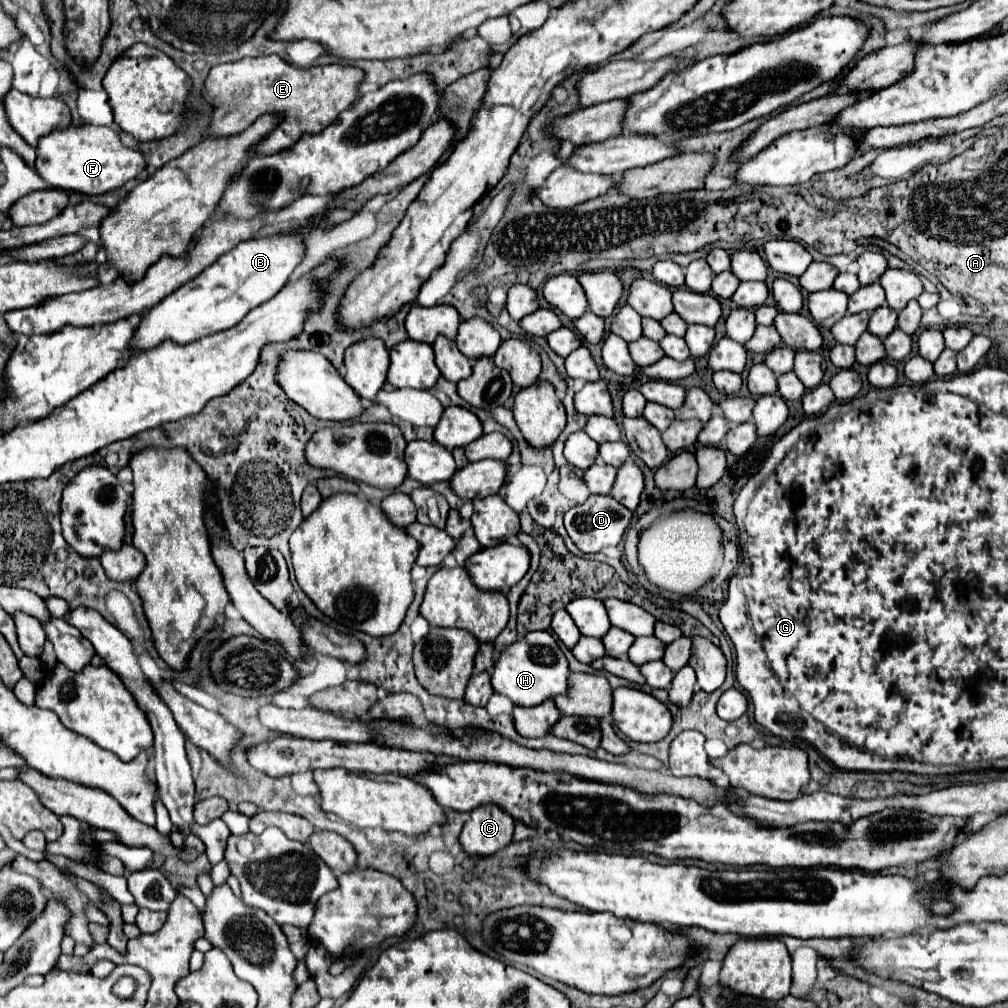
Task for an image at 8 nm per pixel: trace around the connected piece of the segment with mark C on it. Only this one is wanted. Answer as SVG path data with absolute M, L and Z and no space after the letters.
M481 805L469 815L459 837L469 855L493 855L511 843L515 821L499 805Z

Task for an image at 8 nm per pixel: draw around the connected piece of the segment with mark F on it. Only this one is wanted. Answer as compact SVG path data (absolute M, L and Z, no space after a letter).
M67 127L63 131L53 131L39 141L37 147L37 173L53 189L79 191L85 195L101 195L123 187L127 181L135 179L145 169L145 157L121 143L119 135L111 127Z

